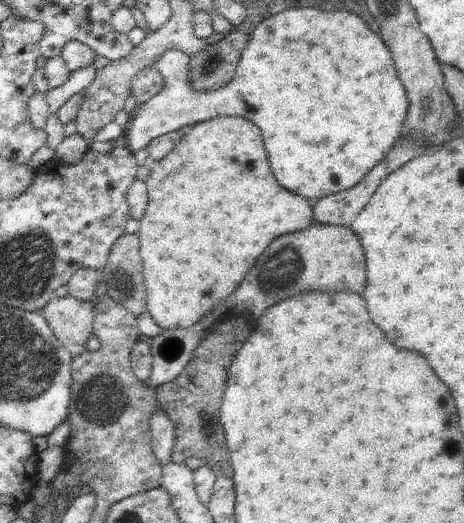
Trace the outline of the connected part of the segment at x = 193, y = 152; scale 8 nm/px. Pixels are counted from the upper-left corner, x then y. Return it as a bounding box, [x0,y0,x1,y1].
[139,116,313,330]

